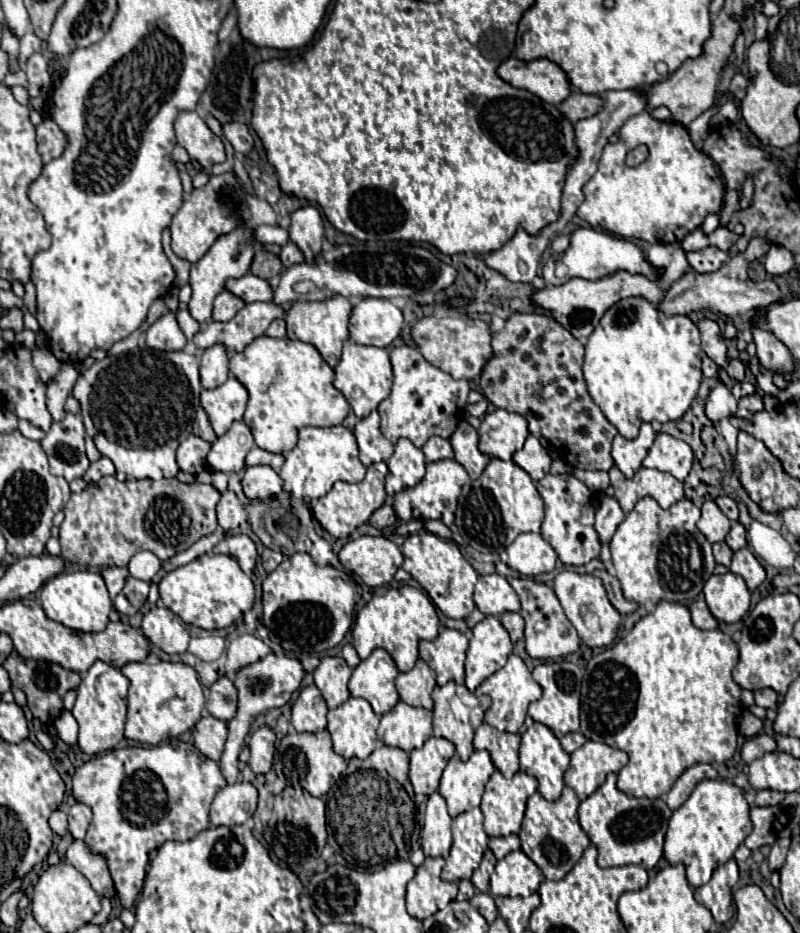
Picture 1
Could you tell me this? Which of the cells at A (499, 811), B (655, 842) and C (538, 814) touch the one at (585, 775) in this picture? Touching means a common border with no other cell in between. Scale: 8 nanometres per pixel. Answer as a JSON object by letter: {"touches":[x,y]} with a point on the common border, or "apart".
{"A":"apart","B":{"touches":[599,786]},"C":{"touches":[574,791]}}

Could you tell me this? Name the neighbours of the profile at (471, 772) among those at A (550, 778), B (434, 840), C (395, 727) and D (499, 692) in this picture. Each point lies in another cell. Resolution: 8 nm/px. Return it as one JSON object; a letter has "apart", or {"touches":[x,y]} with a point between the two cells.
{"A":"apart","B":{"touches":[446,804]},"C":"apart","D":"apart"}

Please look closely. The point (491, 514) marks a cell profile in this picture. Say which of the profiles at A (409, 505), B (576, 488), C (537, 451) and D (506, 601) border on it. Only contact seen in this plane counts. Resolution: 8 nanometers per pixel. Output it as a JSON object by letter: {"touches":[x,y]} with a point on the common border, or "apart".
{"A":{"touches":[458,500]},"B":{"touches":[543,505]},"C":{"touches":[524,470]},"D":"apart"}

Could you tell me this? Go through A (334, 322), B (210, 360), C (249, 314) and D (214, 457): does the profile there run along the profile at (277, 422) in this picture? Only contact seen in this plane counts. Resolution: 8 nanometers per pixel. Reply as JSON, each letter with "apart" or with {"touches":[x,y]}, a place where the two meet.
{"A":{"touches":[315,349]},"B":{"touches":[228,365]},"C":{"touches":[248,345]},"D":{"touches":[250,431]}}

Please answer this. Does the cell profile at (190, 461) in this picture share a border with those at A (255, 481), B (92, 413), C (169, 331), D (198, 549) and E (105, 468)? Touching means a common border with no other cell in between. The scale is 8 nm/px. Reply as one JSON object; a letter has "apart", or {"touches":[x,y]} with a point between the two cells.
{"A":"apart","B":{"touches":[176,451]},"C":"apart","D":"apart","E":"apart"}

